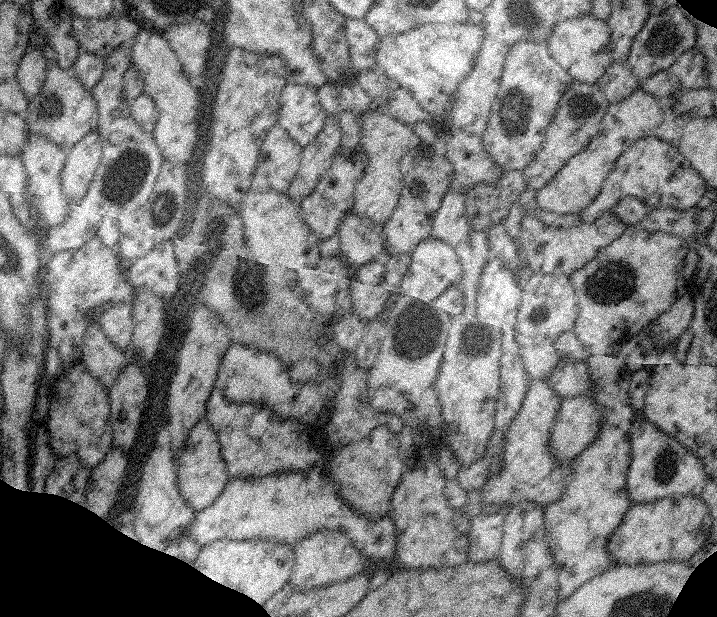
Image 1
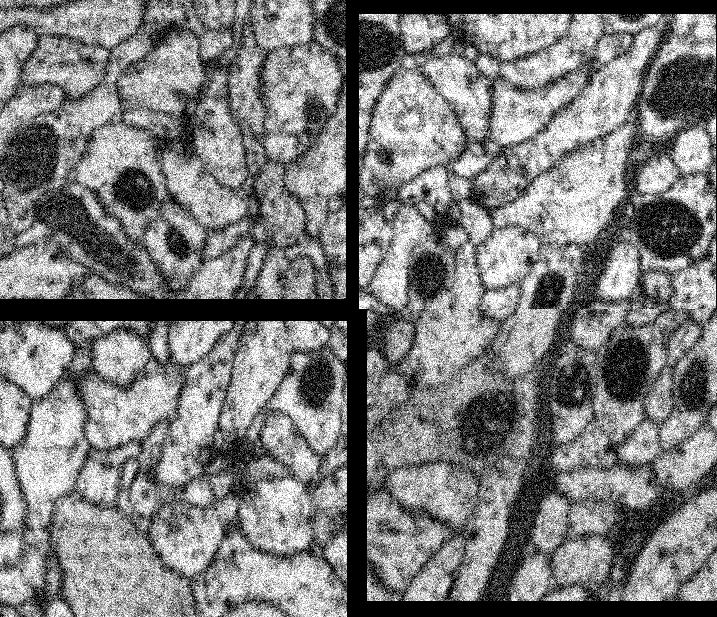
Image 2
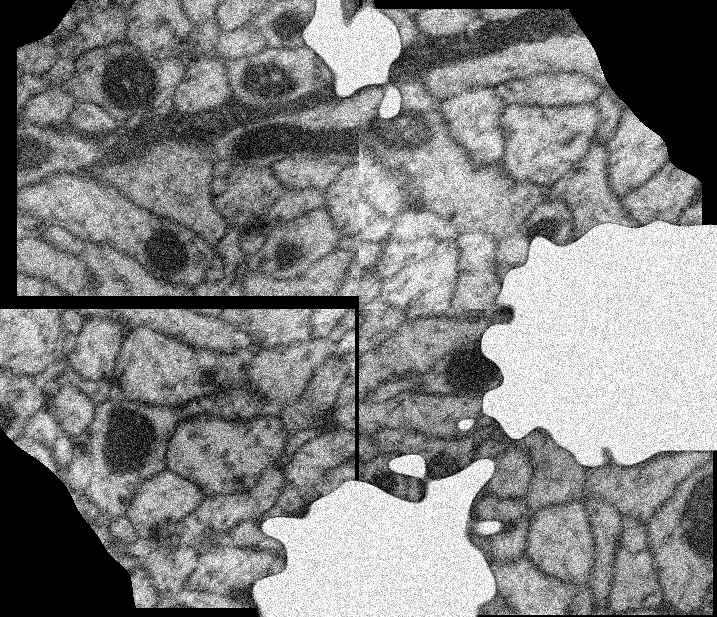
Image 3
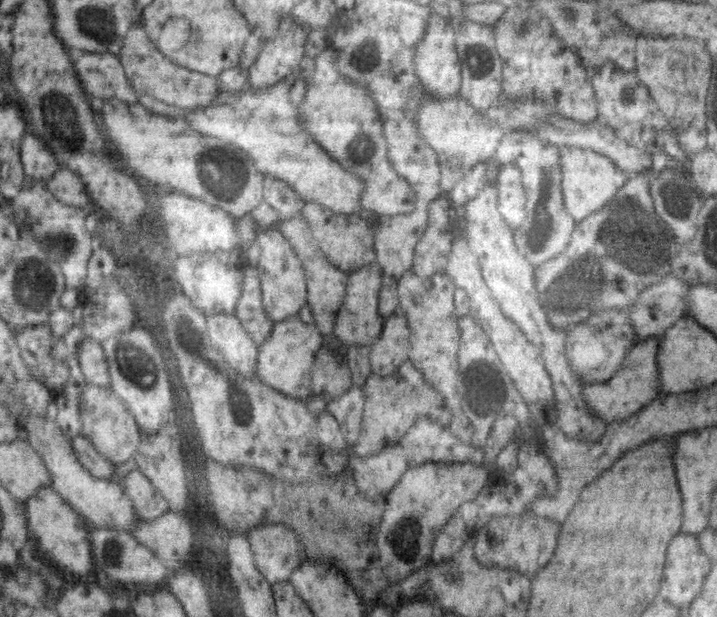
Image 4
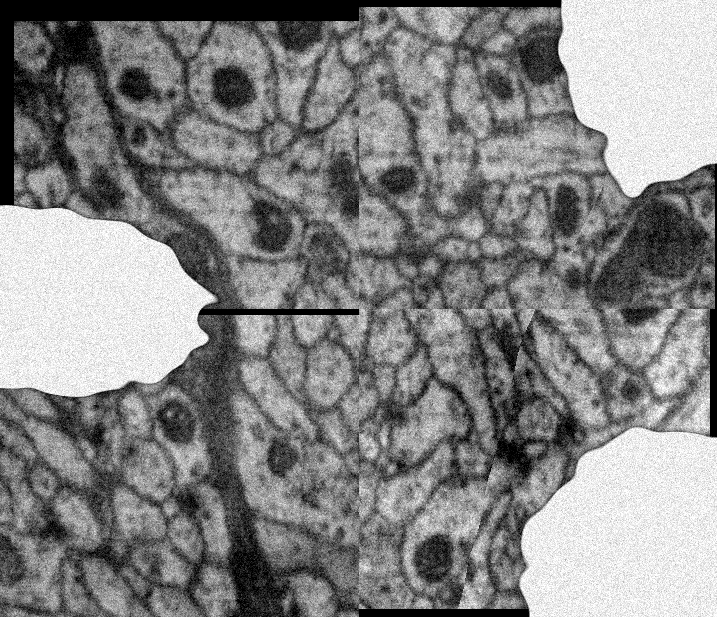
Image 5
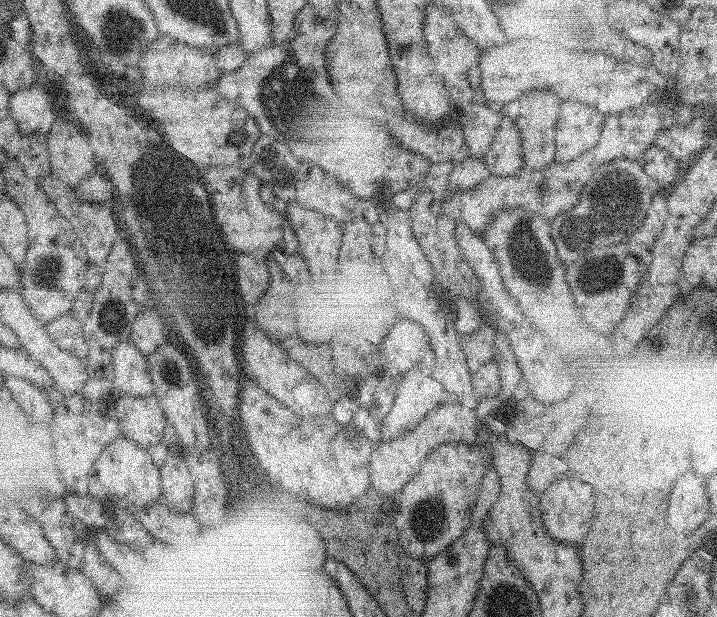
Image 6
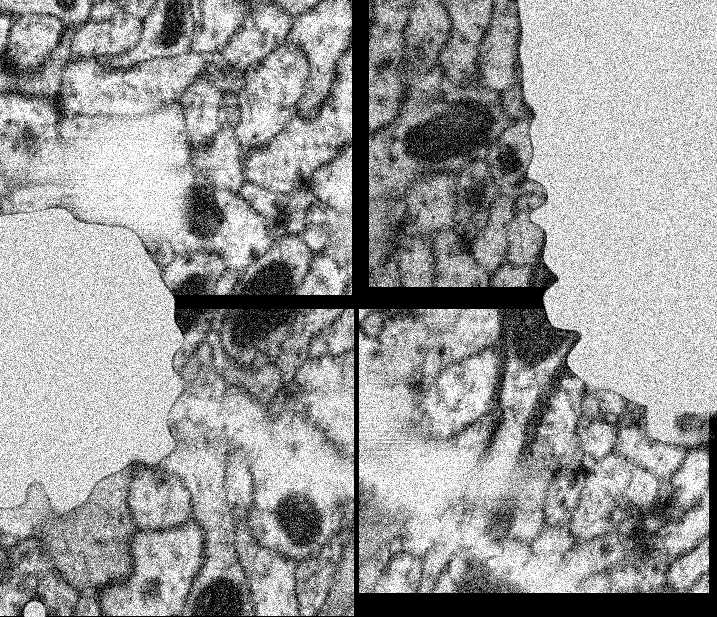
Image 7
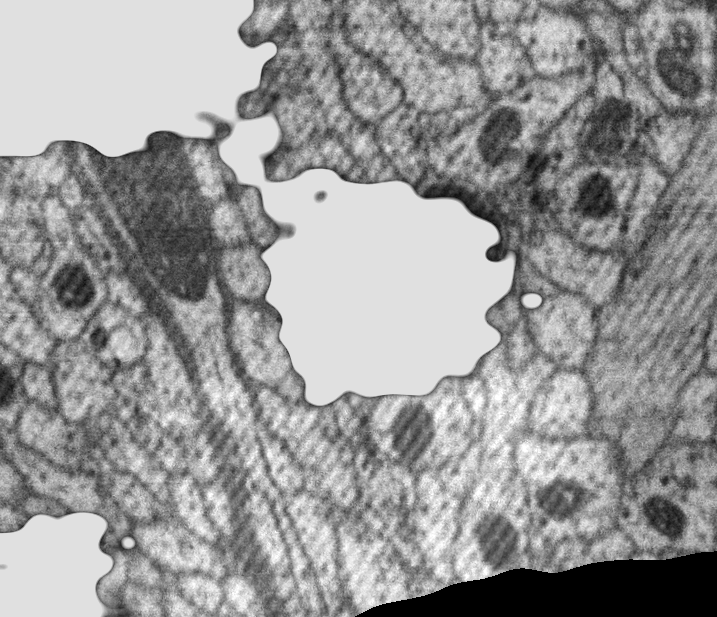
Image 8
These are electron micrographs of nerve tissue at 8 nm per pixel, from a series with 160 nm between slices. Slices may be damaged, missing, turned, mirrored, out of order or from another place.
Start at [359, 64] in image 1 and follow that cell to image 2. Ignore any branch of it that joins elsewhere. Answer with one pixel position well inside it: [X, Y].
[474, 159]

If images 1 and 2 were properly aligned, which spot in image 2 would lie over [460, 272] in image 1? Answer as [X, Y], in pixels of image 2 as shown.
[273, 273]

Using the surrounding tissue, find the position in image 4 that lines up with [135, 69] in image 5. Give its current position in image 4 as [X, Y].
[99, 11]

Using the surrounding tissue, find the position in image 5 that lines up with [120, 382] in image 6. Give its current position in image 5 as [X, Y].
[133, 435]

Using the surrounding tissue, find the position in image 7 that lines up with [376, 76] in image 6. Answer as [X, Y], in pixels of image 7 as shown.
[381, 96]

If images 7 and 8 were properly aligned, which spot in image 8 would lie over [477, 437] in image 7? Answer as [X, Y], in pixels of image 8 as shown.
[241, 372]

